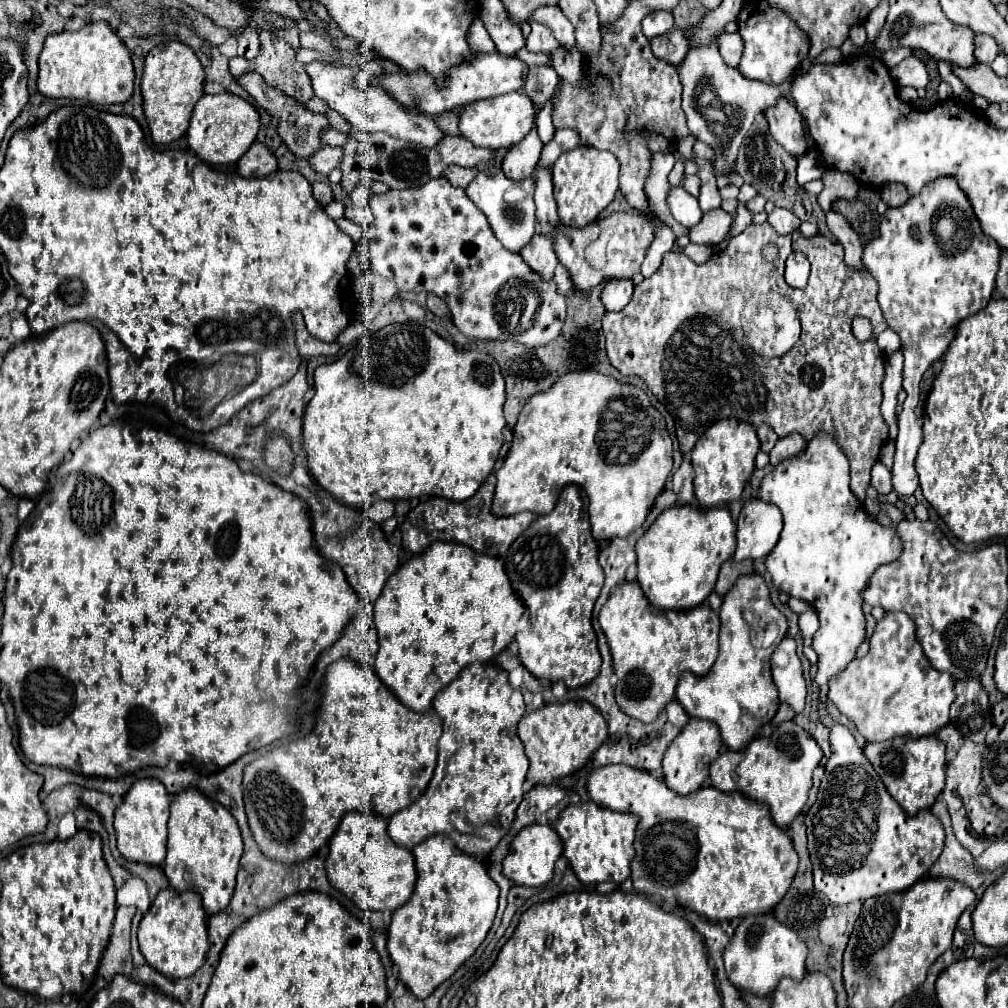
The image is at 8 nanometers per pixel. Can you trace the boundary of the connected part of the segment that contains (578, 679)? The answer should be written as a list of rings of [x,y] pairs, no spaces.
[[[569,485],[559,495],[557,507],[537,517],[519,539],[509,547],[509,553],[505,557],[505,571],[511,579],[511,585],[515,593],[523,599],[525,611],[521,617],[519,631],[515,635],[515,641],[519,643],[519,659],[525,665],[527,671],[531,671],[537,679],[547,681],[563,681],[569,689],[587,685],[593,681],[601,669],[601,655],[597,651],[597,637],[591,625],[591,613],[593,605],[599,597],[599,591],[603,587],[603,569],[597,561],[597,543],[591,535],[591,523],[587,513],[587,495],[581,487]]]

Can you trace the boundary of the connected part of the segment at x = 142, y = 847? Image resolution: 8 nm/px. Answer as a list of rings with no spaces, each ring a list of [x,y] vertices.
[[[155,777],[139,779],[131,785],[121,805],[115,811],[117,849],[127,861],[145,865],[163,865],[167,847],[167,821],[169,821],[169,793]]]

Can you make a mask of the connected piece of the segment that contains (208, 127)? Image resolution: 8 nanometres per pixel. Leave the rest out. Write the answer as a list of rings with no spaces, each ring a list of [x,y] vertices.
[[[205,93],[193,109],[187,141],[189,147],[197,153],[197,157],[201,157],[205,163],[231,165],[237,163],[247,153],[247,149],[255,143],[259,125],[261,125],[259,113],[245,99],[231,93],[219,93],[219,95]]]

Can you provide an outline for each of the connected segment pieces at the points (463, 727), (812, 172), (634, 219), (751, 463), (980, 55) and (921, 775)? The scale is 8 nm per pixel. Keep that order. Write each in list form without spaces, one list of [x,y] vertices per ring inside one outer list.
[[[473,663],[439,691],[433,709],[443,719],[433,779],[419,801],[389,819],[387,831],[405,849],[413,849],[429,835],[445,833],[463,853],[475,857],[487,855],[491,845],[497,845],[513,823],[515,809],[523,799],[523,781],[529,763],[523,743],[515,735],[517,723],[525,713],[523,695],[511,687],[509,673],[495,663]]]
[[[813,147],[805,159],[799,159],[799,165],[797,165],[797,181],[801,185],[813,181],[813,179],[821,179],[825,173],[825,165],[821,161],[821,155],[819,155],[819,149]]]
[[[619,211],[609,215],[605,221],[591,223],[589,227],[583,227],[583,229],[559,225],[547,237],[553,241],[559,263],[565,265],[567,271],[571,273],[575,289],[587,291],[609,277],[629,279],[639,271],[645,251],[653,239],[653,223],[647,215]]]
[[[723,419],[709,427],[691,451],[691,465],[695,471],[695,497],[703,507],[717,507],[737,501],[755,469],[755,455],[759,453],[759,439],[751,423],[739,419]]]
[[[977,35],[977,59],[981,63],[993,63],[995,57],[999,57],[999,43],[995,43],[995,39],[991,39],[989,35]]]
[[[935,735],[929,737],[895,737],[879,743],[867,743],[863,749],[865,757],[879,773],[883,785],[889,795],[909,813],[915,815],[921,809],[929,809],[939,797],[945,785],[945,743],[941,743]]]

